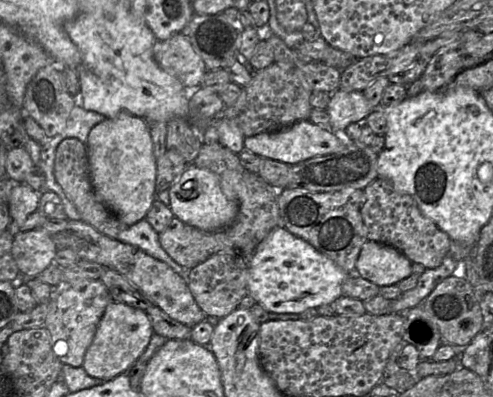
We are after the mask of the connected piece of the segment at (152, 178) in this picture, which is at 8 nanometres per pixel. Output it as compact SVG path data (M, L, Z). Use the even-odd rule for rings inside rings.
M120 112L116 117L106 118L91 129L86 148L91 185L97 200L105 204L126 226L131 226L144 219L154 198L156 198L157 159L153 153L153 141L149 125L140 117L128 112Z

